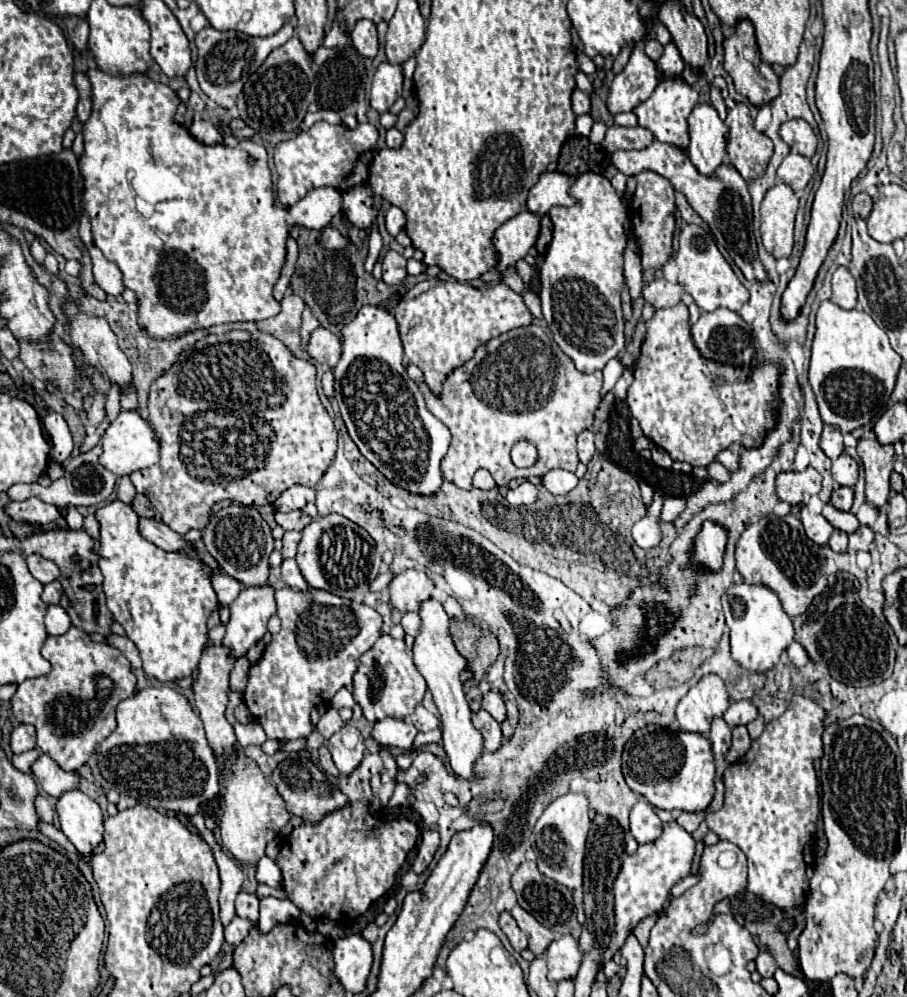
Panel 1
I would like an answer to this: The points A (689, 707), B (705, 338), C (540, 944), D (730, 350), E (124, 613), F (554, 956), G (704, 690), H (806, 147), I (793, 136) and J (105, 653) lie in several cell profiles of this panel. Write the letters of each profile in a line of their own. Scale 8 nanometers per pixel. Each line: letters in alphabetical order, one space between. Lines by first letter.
A G
B D
C
E
F
H I
J

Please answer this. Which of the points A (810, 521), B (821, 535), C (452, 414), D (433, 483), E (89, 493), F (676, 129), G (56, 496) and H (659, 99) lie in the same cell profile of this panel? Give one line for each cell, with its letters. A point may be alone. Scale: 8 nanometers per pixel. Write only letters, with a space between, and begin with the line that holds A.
A B
C
D
E G
F H

